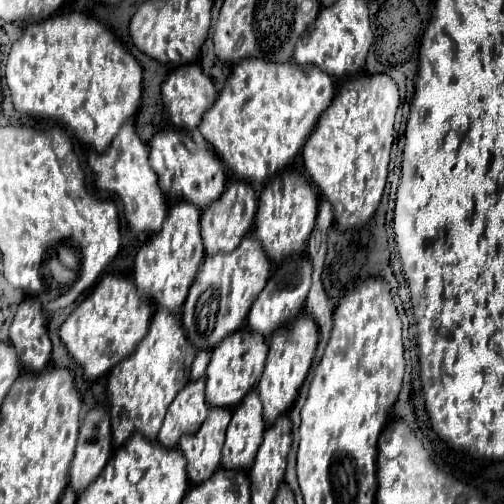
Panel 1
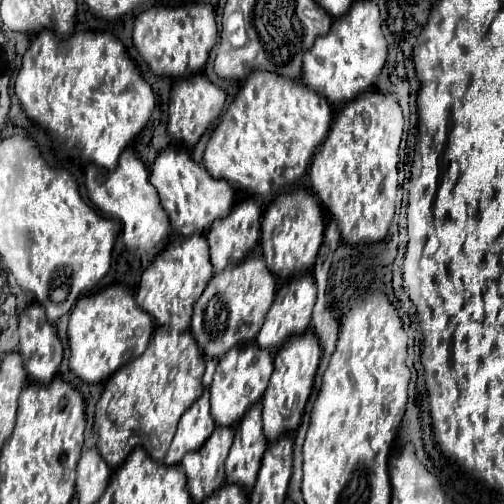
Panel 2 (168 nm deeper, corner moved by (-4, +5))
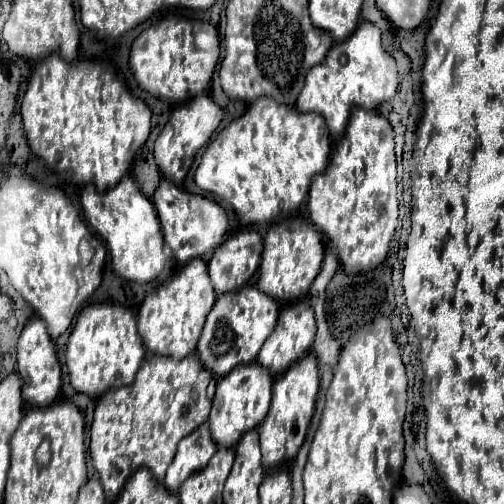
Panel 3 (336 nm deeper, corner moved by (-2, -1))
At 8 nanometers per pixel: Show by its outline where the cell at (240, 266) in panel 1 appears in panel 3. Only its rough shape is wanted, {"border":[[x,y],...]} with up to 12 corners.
{"border":[[257,287],[217,295],[197,355],[217,377],[253,363],[279,305]]}

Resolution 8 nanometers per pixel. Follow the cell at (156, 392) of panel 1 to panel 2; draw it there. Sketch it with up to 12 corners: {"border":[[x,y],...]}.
{"border":[[157,327],[97,403],[103,459],[163,461],[203,391],[189,331]]}

